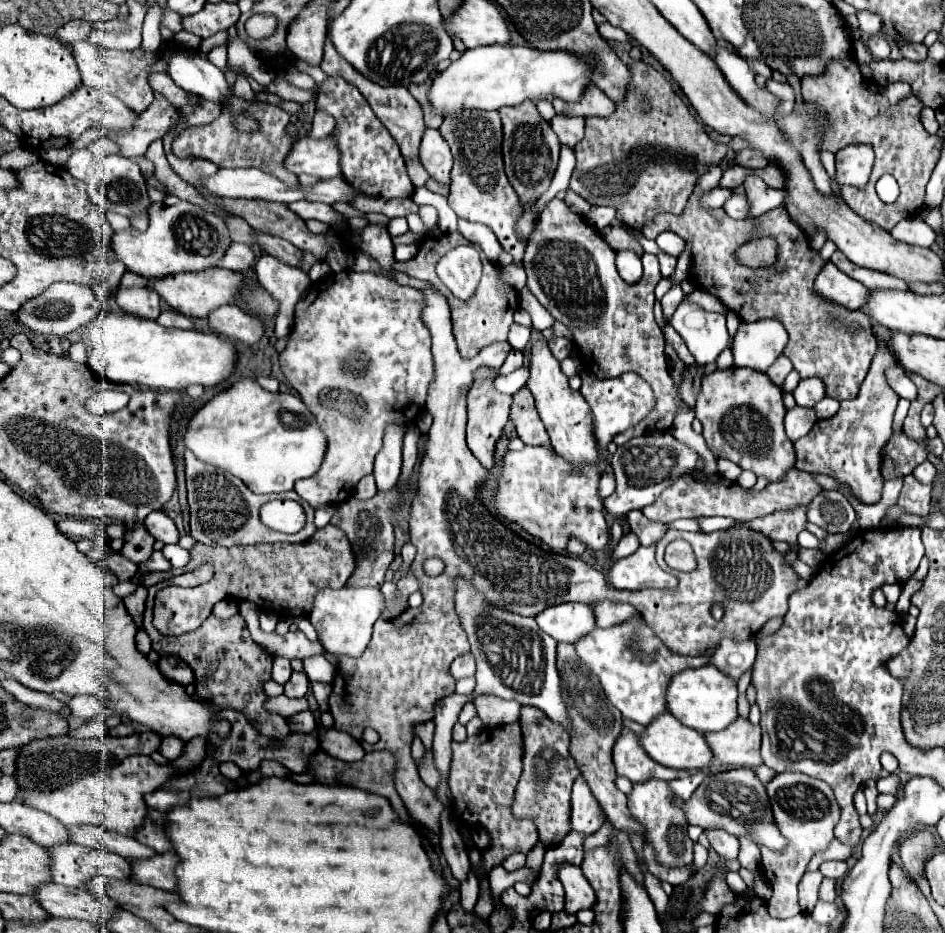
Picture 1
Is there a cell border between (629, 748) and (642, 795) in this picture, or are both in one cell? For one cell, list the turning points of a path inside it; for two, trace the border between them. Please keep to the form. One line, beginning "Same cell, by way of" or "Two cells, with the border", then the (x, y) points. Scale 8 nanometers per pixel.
Two cells, with the border (633, 784), (647, 782), (647, 780), (652, 779), (664, 780), (668, 783)

